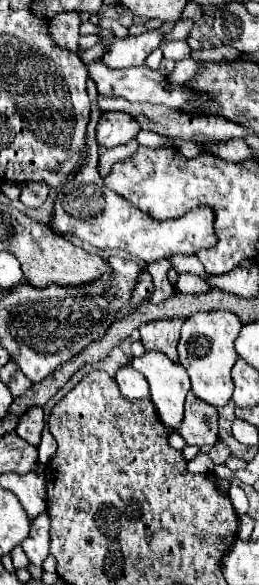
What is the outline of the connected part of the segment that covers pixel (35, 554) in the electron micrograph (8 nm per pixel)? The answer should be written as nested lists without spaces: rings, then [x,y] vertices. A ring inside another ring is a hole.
[[[44,511],[44,515],[38,515],[32,521],[30,535],[22,541],[22,549],[32,565],[42,567],[44,559],[48,557],[48,547],[50,547],[50,517]]]

